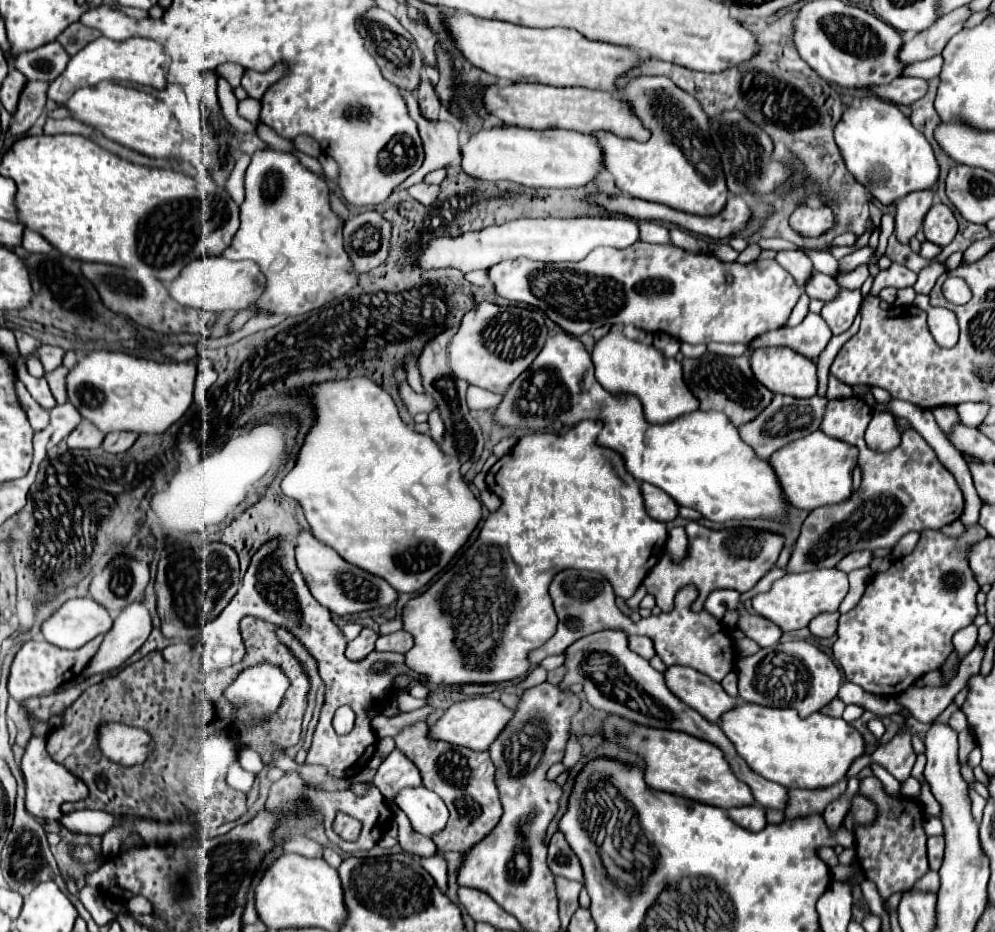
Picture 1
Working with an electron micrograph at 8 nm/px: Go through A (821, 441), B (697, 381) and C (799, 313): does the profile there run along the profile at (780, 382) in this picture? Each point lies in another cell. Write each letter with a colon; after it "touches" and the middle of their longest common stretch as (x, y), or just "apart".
A: apart
B: touches (755, 377)
C: apart

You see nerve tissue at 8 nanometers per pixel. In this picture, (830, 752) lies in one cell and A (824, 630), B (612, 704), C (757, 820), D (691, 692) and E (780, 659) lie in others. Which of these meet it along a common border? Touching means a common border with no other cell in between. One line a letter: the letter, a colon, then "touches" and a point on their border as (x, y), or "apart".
A: apart
B: touches (746, 762)
C: apart
D: touches (727, 711)
E: touches (780, 707)

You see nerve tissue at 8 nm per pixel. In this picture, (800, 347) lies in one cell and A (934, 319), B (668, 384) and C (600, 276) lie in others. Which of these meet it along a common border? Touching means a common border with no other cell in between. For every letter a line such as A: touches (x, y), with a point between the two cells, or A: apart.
A: apart
B: apart
C: touches (765, 332)

